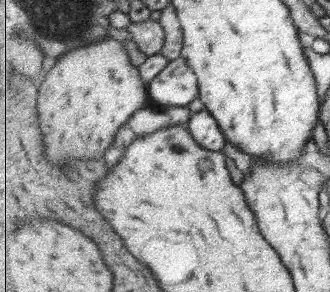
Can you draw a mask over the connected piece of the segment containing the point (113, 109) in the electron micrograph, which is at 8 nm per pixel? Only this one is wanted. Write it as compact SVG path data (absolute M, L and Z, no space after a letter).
M113 38L75 48L47 65L44 76L38 82L38 110L47 158L57 168L73 164L73 160L101 160L109 146L113 146L119 128L130 122L134 112L143 107L147 95L149 97L148 86L141 81L137 67L131 64L127 48L125 50L123 44Z

